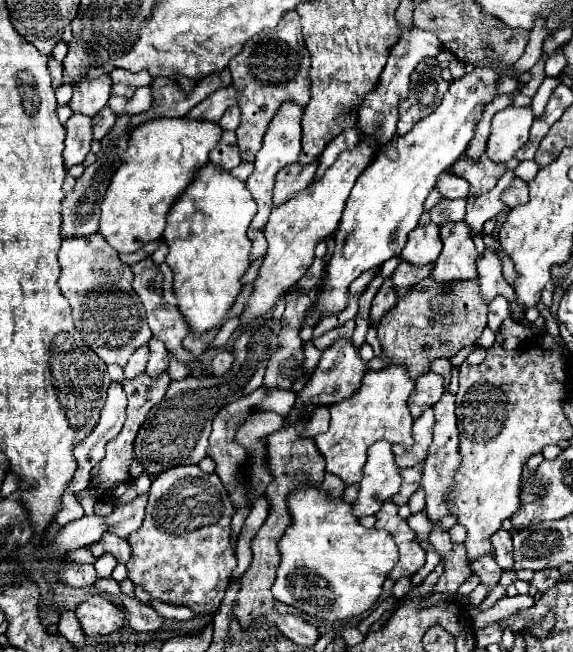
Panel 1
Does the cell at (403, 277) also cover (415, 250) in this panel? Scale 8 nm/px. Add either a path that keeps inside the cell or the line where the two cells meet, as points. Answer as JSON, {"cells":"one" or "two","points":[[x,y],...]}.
{"cells":"two","points":[[402,261],[411,262],[413,265],[418,266],[428,265],[430,262],[435,262]]}

